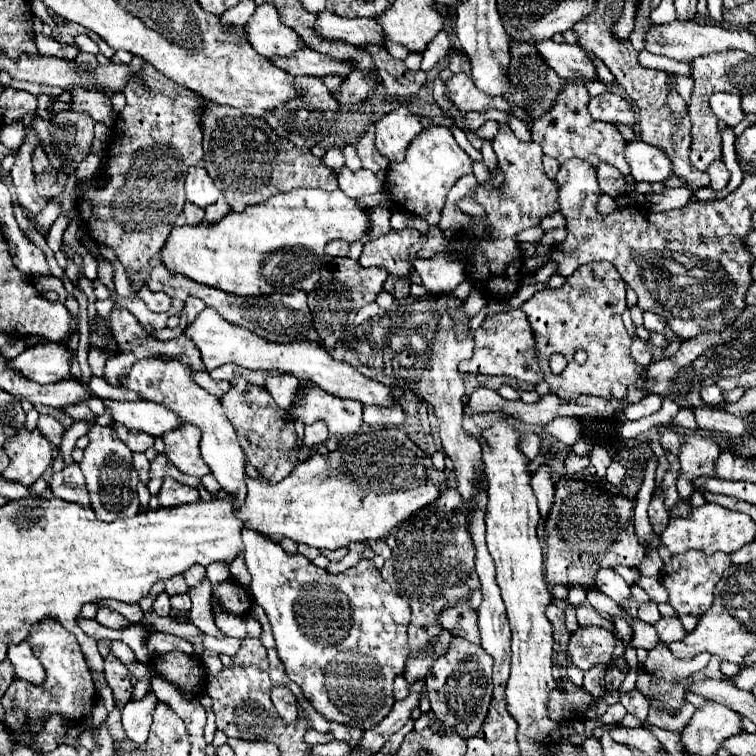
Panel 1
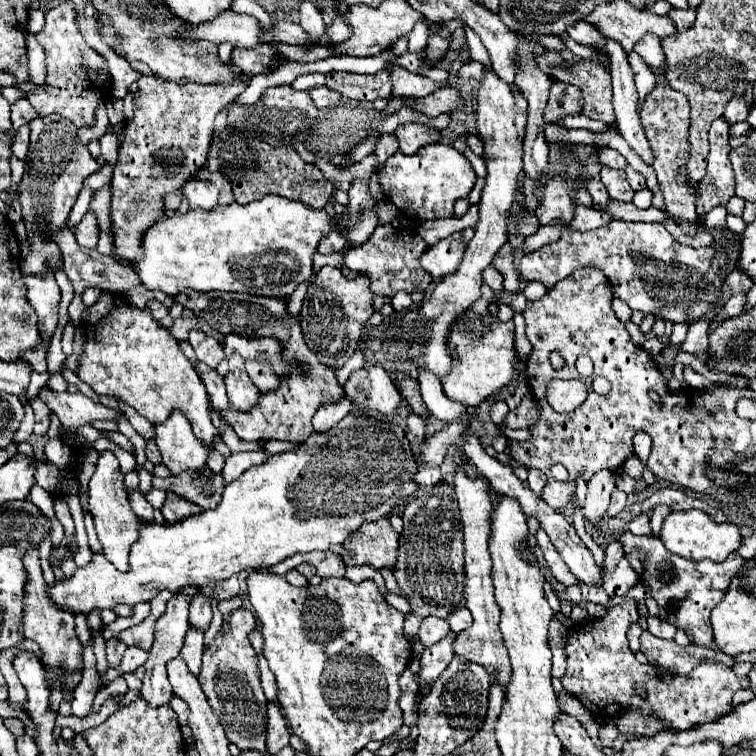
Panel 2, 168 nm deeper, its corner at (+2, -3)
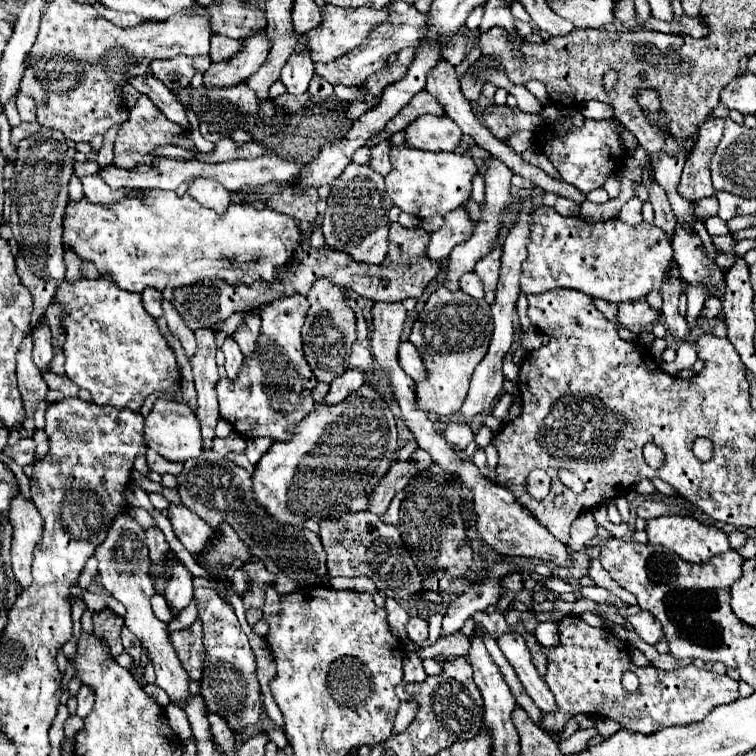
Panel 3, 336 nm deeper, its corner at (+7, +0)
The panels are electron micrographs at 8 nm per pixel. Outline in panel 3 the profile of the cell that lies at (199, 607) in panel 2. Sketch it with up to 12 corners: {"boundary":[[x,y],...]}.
{"boundary":[[202,624],[170,634],[172,646],[192,680],[204,662]]}

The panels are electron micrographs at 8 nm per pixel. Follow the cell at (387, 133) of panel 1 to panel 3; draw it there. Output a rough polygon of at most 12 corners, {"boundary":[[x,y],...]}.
{"boundary":[[420,116],[404,130],[404,144],[450,152],[460,128],[450,118]]}

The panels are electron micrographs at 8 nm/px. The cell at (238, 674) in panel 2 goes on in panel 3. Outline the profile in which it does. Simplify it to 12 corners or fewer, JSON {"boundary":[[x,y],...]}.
{"boundary":[[196,588],[204,622],[200,694],[234,734],[260,708],[248,636],[216,590]]}

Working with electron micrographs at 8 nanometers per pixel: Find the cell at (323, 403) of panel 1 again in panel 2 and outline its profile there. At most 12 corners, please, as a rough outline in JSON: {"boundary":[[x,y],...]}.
{"boundary":[[299,321],[281,343],[301,371],[279,377],[249,411],[223,377],[197,361],[213,409],[245,441],[301,443],[317,407],[343,395]]}

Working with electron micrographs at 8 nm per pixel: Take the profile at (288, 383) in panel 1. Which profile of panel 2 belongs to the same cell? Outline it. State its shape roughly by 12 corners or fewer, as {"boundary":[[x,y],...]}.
{"boundary":[[245,361],[259,391],[275,391],[279,377],[265,361]]}

